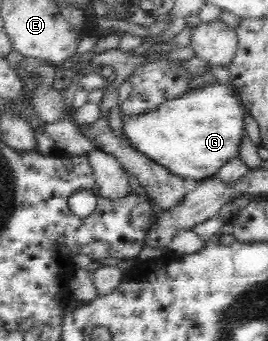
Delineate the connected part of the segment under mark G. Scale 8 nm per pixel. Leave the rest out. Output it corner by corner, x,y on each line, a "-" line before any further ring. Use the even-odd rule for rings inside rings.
211,81
205,86
193,89
176,99
162,102
155,112
147,112
141,116
123,118
122,130
135,149
147,158
168,168
173,174
196,184
203,179
214,178
218,170
231,159
238,158
242,138
247,137
245,131
245,107
240,97
225,84

